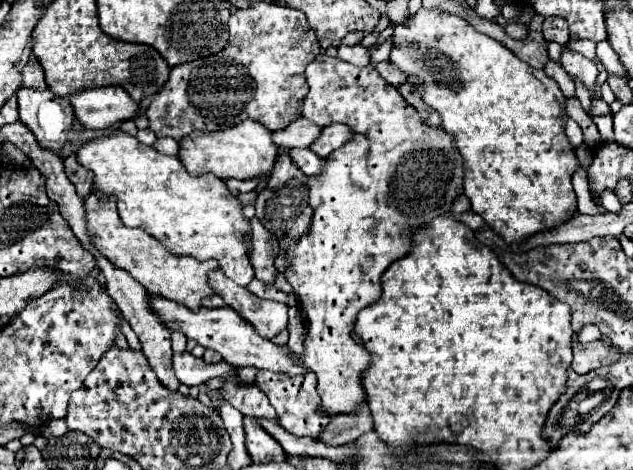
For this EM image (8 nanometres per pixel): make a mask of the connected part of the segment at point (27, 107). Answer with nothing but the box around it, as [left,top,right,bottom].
[18,90,74,155]

